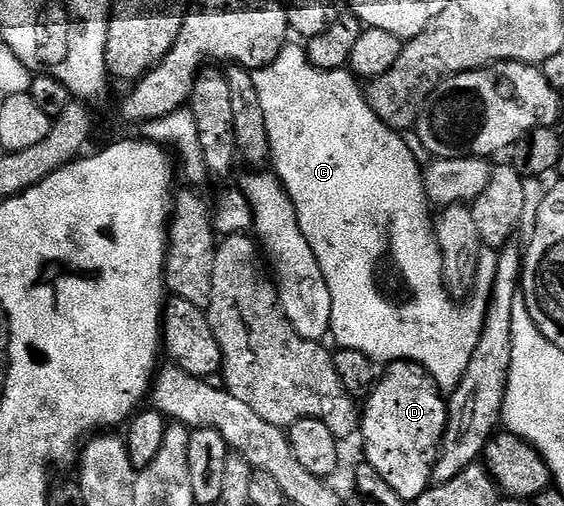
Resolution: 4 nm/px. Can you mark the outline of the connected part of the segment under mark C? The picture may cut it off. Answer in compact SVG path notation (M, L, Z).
M288 43L276 55L271 65L254 73L256 91L260 95L260 104L264 107L264 123L270 140L270 155L272 169L282 186L286 188L287 195L292 199L296 207L296 219L300 223L300 231L304 231L304 239L308 239L308 247L312 247L312 255L316 255L316 263L320 263L320 271L324 271L324 283L328 283L328 295L332 295L332 323L330 331L335 346L351 349L352 351L364 351L373 361L381 365L391 365L397 361L410 361L420 367L424 367L426 374L438 384L443 394L449 395L460 383L464 371L468 371L468 359L472 359L472 351L476 351L476 343L480 339L483 329L483 320L486 317L486 308L480 307L480 297L472 297L465 302L461 309L459 302L450 296L446 290L446 280L442 277L442 252L438 246L438 240L433 235L427 236L427 241L418 241L414 245L415 253L404 259L404 269L388 269L388 273L375 273L375 262L379 254L382 254L384 235L391 230L398 231L401 227L401 217L422 217L428 210L428 198L426 195L426 182L424 169L405 145L405 136L401 132L389 129L382 120L372 111L372 107L366 101L366 94L359 78L355 77L349 68L340 69L317 69L310 64L305 48L298 43Z

